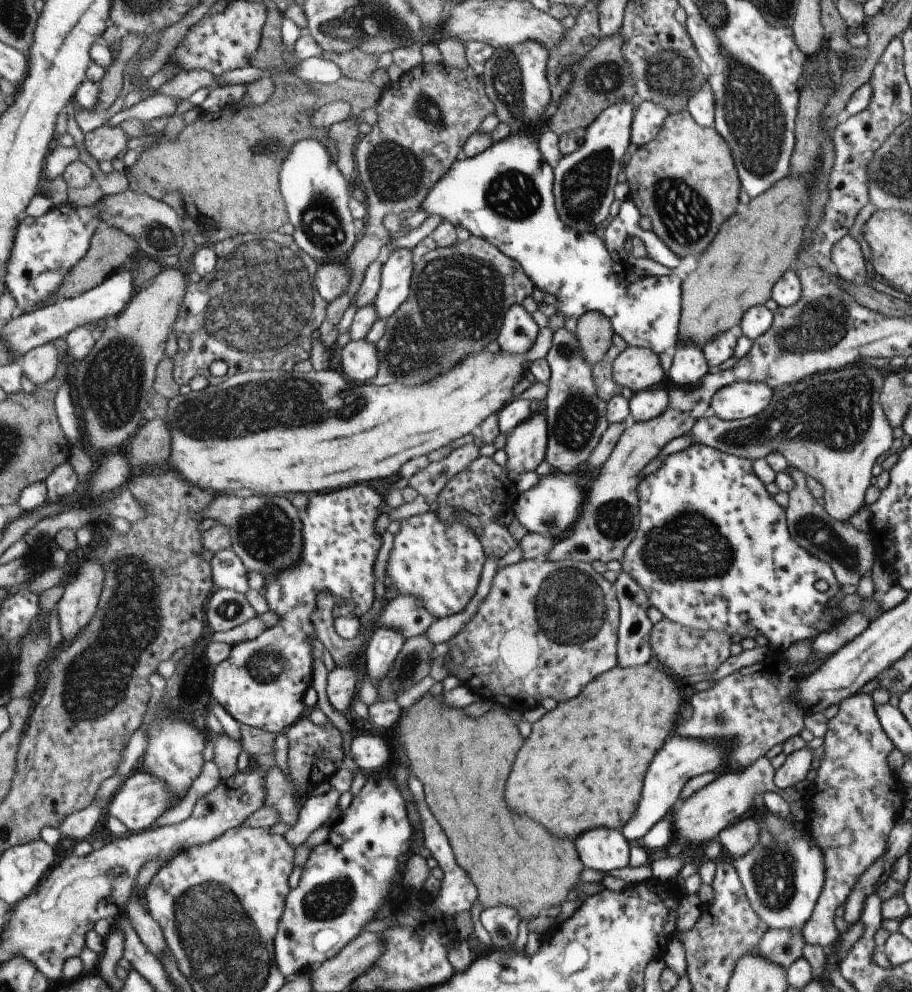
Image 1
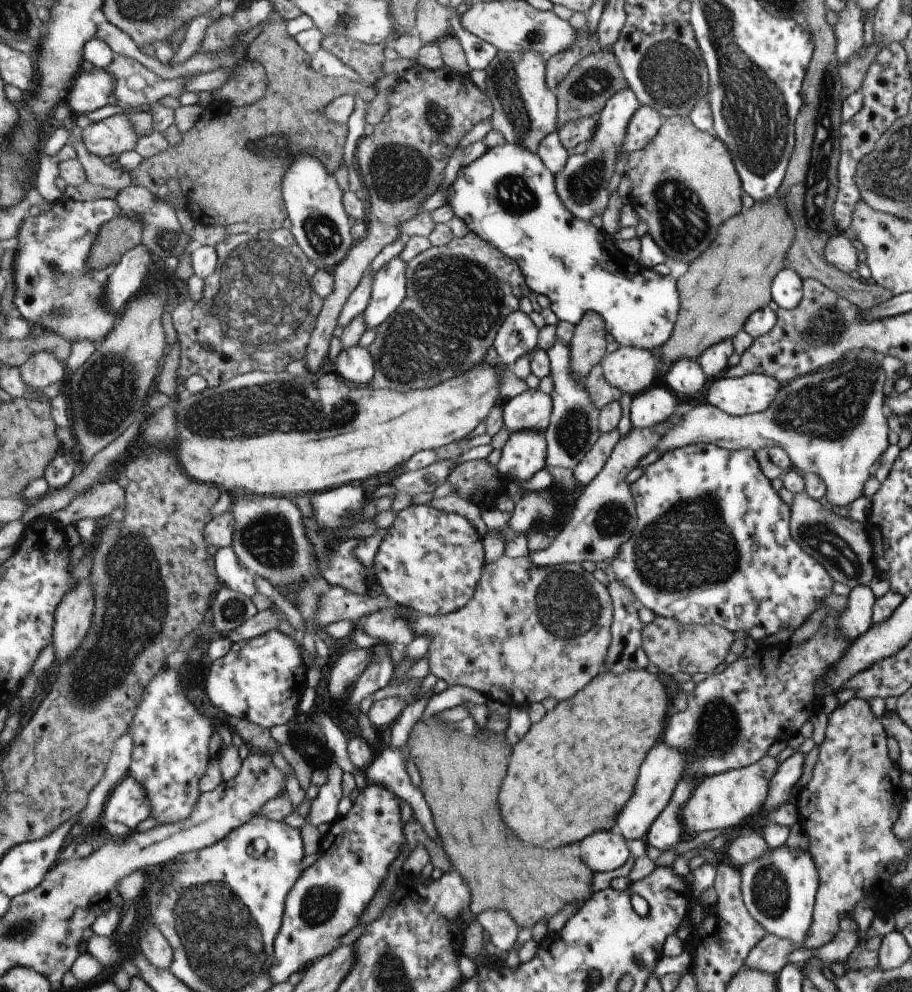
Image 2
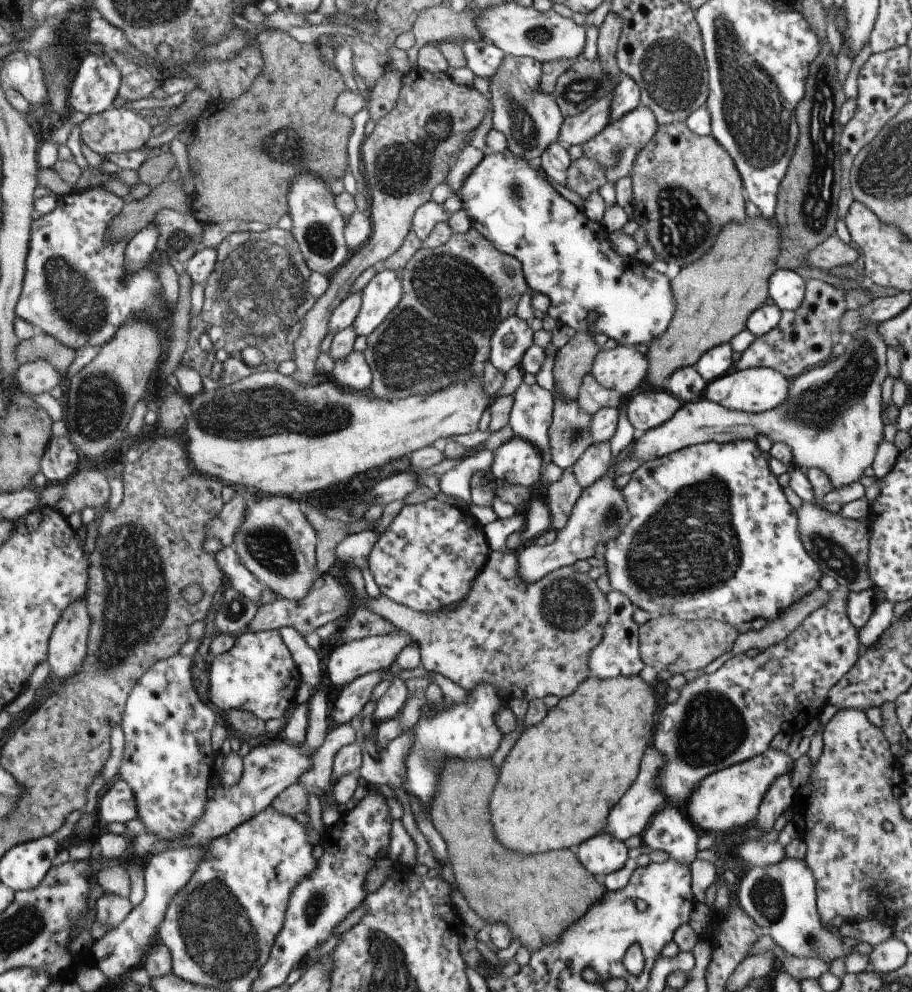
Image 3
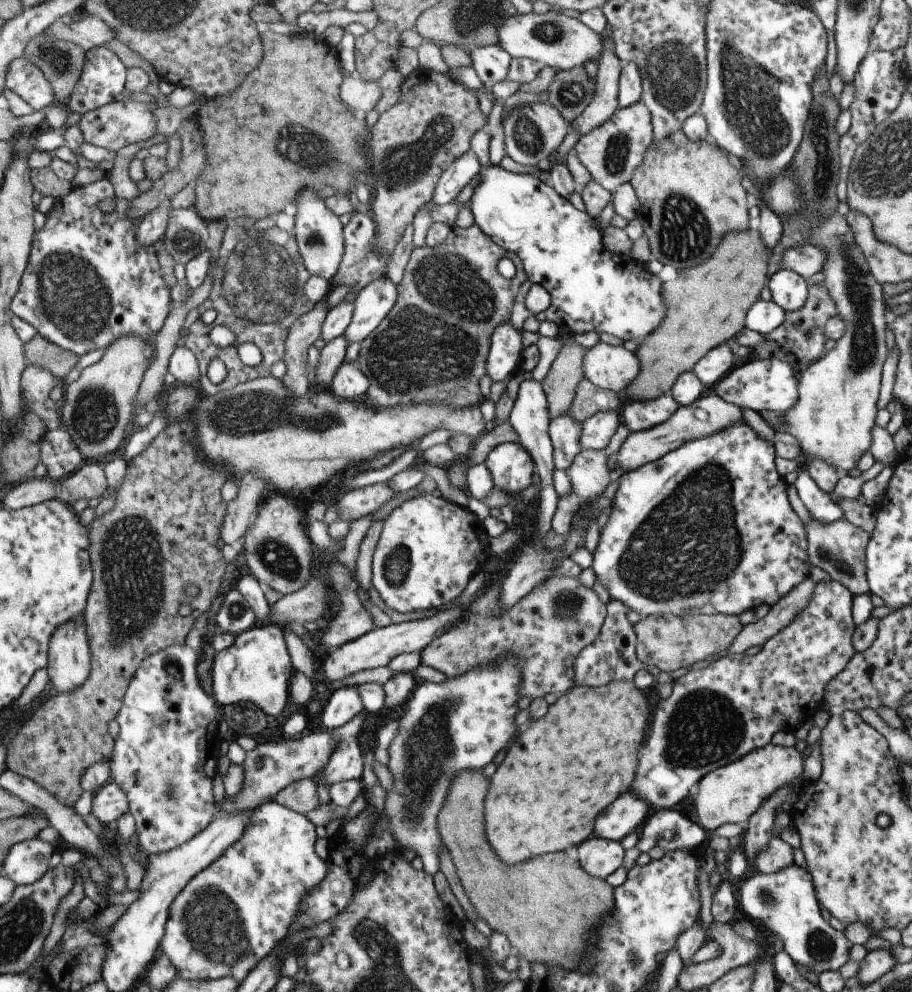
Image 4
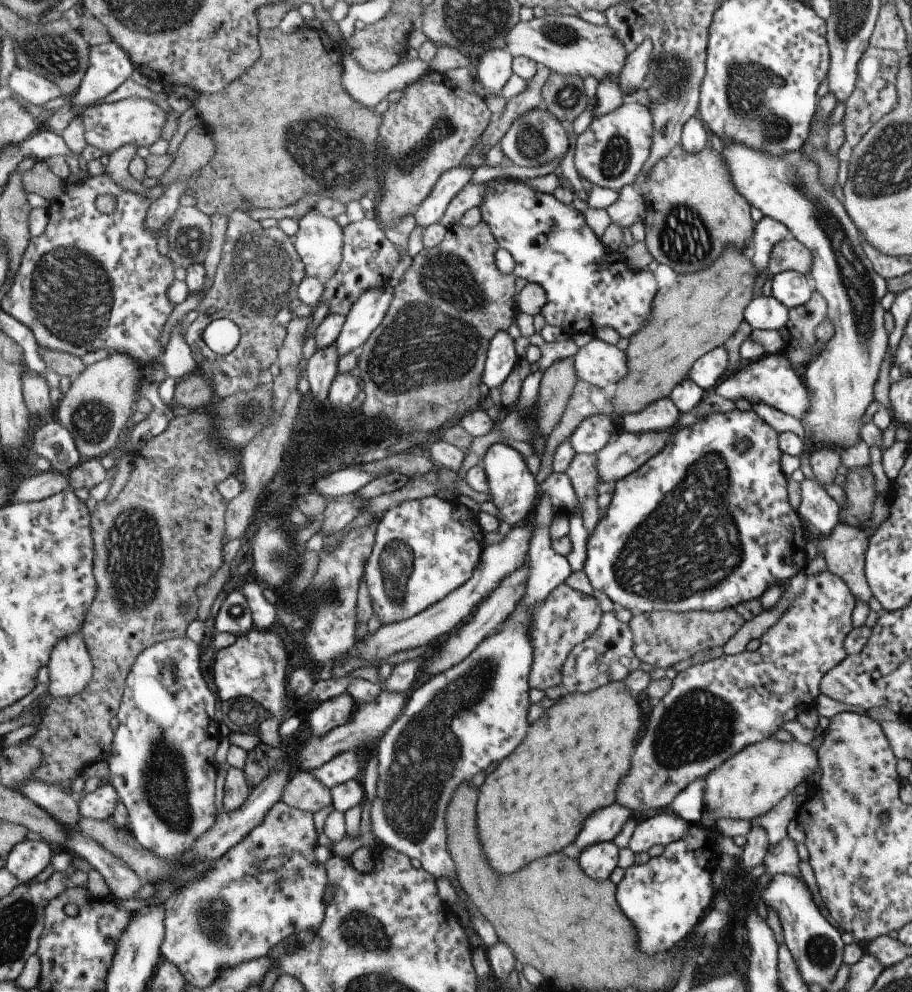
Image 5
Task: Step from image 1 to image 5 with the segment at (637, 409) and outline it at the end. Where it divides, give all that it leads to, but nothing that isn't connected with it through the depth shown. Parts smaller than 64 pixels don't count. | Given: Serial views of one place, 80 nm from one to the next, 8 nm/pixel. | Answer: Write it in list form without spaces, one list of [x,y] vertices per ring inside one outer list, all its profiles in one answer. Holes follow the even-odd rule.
[[[667,396],[648,404],[636,413],[625,413],[621,416],[621,426],[625,433],[662,431],[675,424],[678,414],[678,408]]]

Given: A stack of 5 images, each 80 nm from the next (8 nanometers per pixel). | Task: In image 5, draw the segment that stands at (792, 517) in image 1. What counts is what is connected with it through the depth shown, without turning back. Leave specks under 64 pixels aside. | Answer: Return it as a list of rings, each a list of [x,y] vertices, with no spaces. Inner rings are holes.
[[[838,523],[826,535],[814,532],[813,539],[807,540],[804,550],[807,552],[807,560],[813,560],[815,556],[823,556],[826,570],[840,578],[854,596],[855,601],[863,601],[868,604],[869,597],[872,596],[867,581],[864,577],[864,552],[867,548],[868,537],[864,531],[851,525]]]

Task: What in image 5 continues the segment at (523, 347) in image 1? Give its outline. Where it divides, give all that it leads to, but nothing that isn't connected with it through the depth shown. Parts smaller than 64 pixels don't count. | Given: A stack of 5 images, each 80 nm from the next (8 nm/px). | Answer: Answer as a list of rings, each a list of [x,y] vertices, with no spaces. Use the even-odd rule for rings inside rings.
[[[499,331],[488,350],[484,370],[484,384],[490,388],[501,388],[508,376],[515,370],[520,354],[516,349],[516,339],[509,331]]]

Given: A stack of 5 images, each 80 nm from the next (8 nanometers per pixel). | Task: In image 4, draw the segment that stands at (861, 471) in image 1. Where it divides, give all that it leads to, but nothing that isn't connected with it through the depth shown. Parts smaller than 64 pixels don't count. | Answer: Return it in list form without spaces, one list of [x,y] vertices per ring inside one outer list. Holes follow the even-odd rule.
[[[840,209],[829,217],[823,217],[820,226],[806,235],[807,244],[819,247],[826,254],[821,270],[825,278],[821,284],[833,299],[836,315],[844,320],[844,333],[836,340],[833,350],[825,352],[818,361],[796,374],[796,405],[780,413],[781,424],[772,428],[774,434],[792,436],[805,460],[825,461],[839,475],[847,475],[846,472],[855,468],[857,460],[869,450],[869,432],[875,424],[881,366],[887,356],[882,285],[868,274],[863,253],[852,241],[844,214]],[[706,391],[694,403],[687,406],[678,405],[677,410],[664,423],[642,431],[631,431],[621,444],[617,454],[615,456],[607,455],[606,466],[609,470],[612,466],[619,464],[619,466],[626,468],[626,472],[632,471],[645,463],[661,458],[673,449],[679,448],[685,441],[711,436],[741,420],[742,412],[738,406],[726,403],[718,396]]]

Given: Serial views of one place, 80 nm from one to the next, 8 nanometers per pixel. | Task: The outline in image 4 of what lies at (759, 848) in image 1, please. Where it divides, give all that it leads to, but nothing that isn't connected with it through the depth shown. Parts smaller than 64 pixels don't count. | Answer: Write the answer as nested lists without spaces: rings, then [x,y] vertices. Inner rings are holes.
[[[795,863],[772,873],[760,873],[758,871],[753,876],[745,878],[739,888],[739,904],[741,904],[741,910],[745,912],[749,920],[759,928],[765,926],[765,928],[762,928],[764,931],[781,940],[783,951],[789,955],[793,962],[815,970],[816,975],[824,970],[838,970],[839,966],[845,964],[849,959],[848,948],[852,945],[851,942],[841,931],[831,928],[823,920],[821,913],[819,913],[811,875]]]

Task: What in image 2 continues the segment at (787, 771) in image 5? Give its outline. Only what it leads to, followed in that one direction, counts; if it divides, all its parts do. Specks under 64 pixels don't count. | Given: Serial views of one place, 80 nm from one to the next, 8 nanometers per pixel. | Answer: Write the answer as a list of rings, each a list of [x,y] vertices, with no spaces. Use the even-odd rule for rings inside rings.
[[[765,754],[746,767],[703,776],[680,808],[683,830],[690,837],[713,830],[727,833],[745,825],[749,820],[753,821],[759,806],[764,804],[769,781],[777,765],[774,758]]]

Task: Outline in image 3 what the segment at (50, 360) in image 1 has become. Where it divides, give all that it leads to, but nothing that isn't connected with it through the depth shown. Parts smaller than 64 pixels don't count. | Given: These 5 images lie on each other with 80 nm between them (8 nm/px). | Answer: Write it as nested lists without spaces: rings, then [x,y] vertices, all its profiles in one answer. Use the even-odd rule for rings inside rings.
[[[37,359],[22,364],[16,372],[18,384],[25,393],[49,392],[61,384],[62,372],[52,362]]]

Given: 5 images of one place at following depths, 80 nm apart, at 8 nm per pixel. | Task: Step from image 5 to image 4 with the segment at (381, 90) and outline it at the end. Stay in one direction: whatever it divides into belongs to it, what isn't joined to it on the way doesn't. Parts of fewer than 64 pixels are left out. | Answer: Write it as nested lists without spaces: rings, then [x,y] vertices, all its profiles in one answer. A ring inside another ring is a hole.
[[[355,73],[352,77],[344,79],[340,97],[348,109],[363,115],[374,109],[381,97],[381,90],[378,82],[363,81],[361,75]]]

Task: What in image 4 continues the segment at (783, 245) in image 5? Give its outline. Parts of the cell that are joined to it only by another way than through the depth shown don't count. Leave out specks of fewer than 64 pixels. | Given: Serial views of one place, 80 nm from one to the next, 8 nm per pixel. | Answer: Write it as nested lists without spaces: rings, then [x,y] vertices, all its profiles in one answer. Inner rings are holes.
[[[805,244],[787,249],[781,258],[780,268],[792,270],[807,280],[809,276],[822,270],[826,254],[819,247]]]

